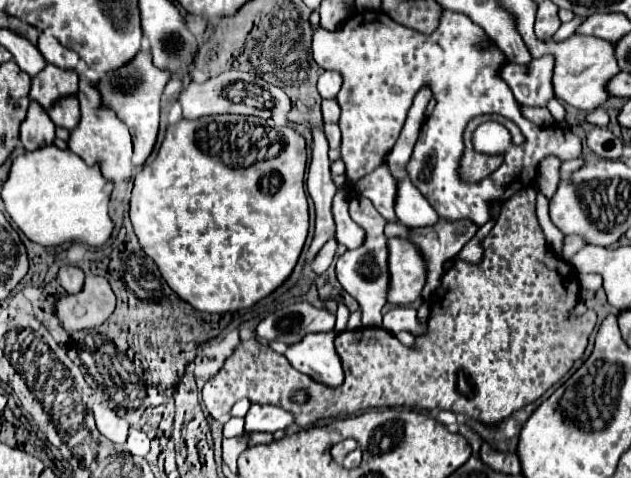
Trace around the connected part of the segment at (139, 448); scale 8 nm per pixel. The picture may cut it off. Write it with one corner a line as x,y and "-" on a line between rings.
130,428
125,447
132,456
145,457
150,449
150,439
143,431

